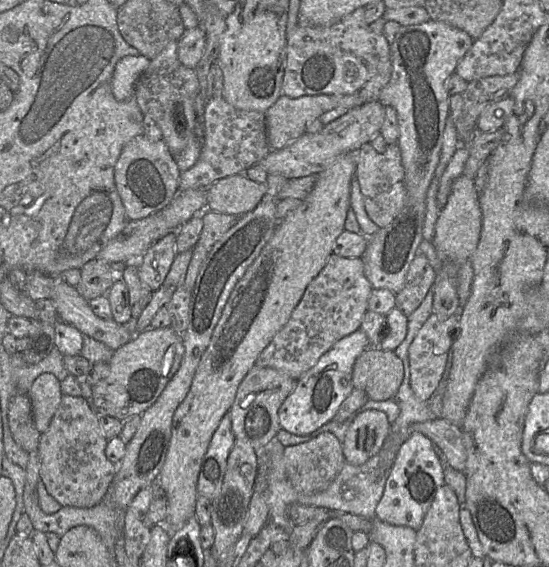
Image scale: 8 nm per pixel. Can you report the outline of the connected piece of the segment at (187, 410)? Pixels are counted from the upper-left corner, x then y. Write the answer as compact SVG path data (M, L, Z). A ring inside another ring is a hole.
M348 152L338 156L319 173L312 191L296 209L278 222L273 236L232 290L200 359L189 392L173 415L169 448L158 476L158 484L167 496L167 513L163 525L169 531L180 529L189 518L195 516L201 462L215 430L230 410L240 383L255 365L260 353L287 323L307 286L326 265L333 253L336 239L345 230L347 212L351 207L351 182L355 172L356 152Z

